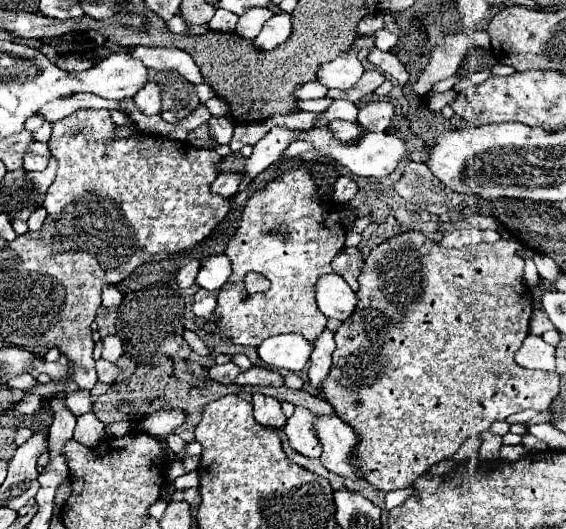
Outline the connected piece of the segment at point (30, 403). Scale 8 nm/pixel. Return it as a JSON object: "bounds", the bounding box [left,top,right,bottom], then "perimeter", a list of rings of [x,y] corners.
{"bounds":[17,395,41,413],"perimeter":[[[25,395],[19,403],[17,403],[17,411],[19,413],[35,413],[39,407],[41,407],[41,397],[39,395]]]}

